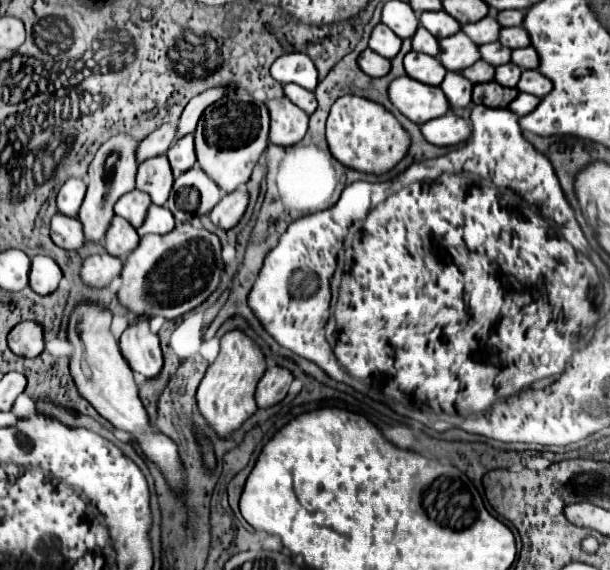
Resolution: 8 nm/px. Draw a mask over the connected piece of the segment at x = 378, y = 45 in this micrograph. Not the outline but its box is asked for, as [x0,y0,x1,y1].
[369,24,401,58]

